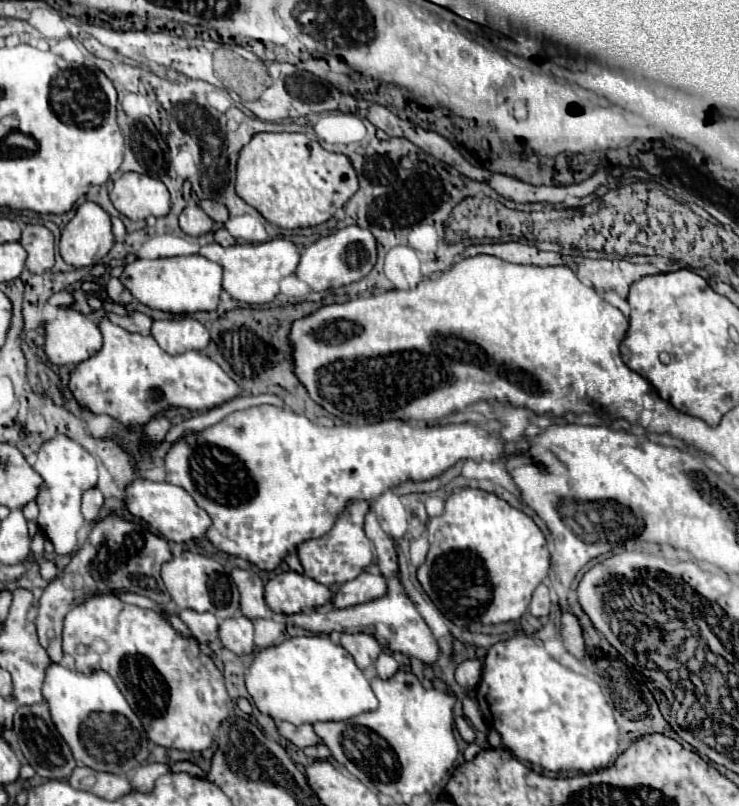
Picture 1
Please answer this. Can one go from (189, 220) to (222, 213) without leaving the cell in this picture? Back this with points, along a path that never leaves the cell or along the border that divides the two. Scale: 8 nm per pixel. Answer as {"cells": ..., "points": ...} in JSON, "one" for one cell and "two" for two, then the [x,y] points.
{"cells":"two","points":[[199,204],[200,208],[214,220],[216,226]]}

